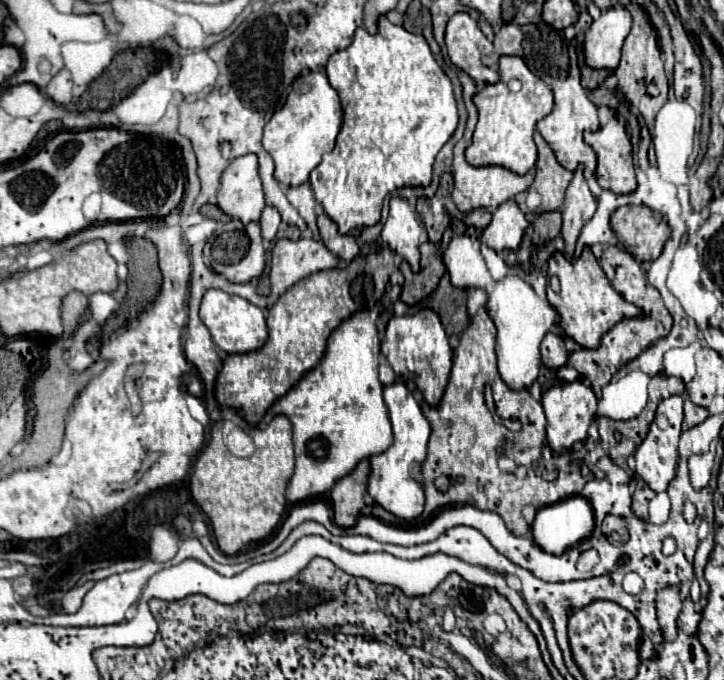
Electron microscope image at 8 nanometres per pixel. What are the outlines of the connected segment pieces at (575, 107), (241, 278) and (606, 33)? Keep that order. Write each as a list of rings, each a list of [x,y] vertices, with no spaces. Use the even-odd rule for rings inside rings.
[[[546,22],[526,24],[526,26],[504,24],[494,36],[494,52],[490,56],[484,56],[482,62],[486,66],[496,66],[502,54],[520,56],[530,68],[530,72],[540,76],[546,82],[546,86],[552,90],[554,110],[536,124],[536,130],[550,144],[558,162],[570,172],[574,172],[578,164],[584,164],[584,176],[586,178],[594,176],[596,154],[588,144],[584,144],[582,134],[584,130],[598,130],[600,122],[598,122],[596,106],[588,100],[586,90],[580,84],[580,70],[578,70],[578,60],[574,56],[574,50],[570,52],[570,46],[566,44],[562,32],[550,28]]]
[[[234,220],[230,222],[232,230],[244,230],[246,238],[248,238],[248,248],[246,254],[238,260],[238,262],[230,262],[230,264],[222,264],[222,262],[214,262],[212,256],[208,256],[212,268],[222,274],[226,280],[230,282],[250,282],[252,278],[260,278],[264,266],[266,266],[266,254],[264,254],[264,246],[262,246],[262,236],[260,236],[260,226],[258,222],[250,222],[246,228]]]
[[[612,6],[586,30],[584,56],[590,68],[614,70],[620,62],[622,44],[630,32],[632,16],[624,6]]]

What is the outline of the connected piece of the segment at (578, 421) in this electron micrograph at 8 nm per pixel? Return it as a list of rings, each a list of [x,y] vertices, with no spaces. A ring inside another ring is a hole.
[[[576,380],[576,382],[564,382],[550,388],[542,396],[542,406],[548,420],[548,426],[546,426],[548,444],[554,452],[562,452],[564,448],[570,448],[574,442],[586,440],[588,428],[596,416],[596,394],[586,382]]]

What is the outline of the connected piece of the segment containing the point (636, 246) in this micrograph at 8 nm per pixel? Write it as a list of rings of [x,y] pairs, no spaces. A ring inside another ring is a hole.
[[[620,206],[610,218],[610,228],[638,262],[656,260],[670,236],[668,224],[656,220],[654,212],[646,206]]]

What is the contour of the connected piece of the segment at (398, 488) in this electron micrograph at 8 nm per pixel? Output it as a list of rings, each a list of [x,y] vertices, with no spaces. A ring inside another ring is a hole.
[[[394,382],[384,388],[384,402],[390,412],[392,428],[394,428],[394,444],[382,452],[370,458],[372,472],[368,480],[368,494],[388,512],[392,512],[398,518],[412,520],[422,514],[424,510],[424,488],[422,484],[412,476],[412,466],[420,460],[426,460],[426,446],[428,438],[432,434],[430,422],[424,416],[420,404],[416,402],[414,394],[406,388],[404,382]]]

